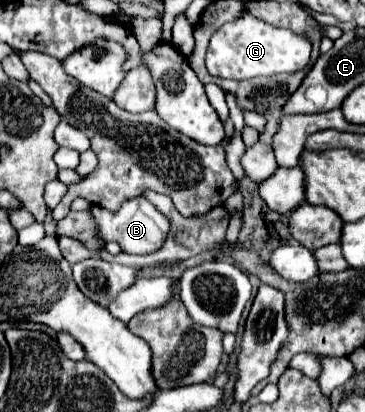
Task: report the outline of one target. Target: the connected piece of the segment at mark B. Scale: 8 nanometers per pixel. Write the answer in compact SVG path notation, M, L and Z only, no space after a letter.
M139 196L133 200L123 202L119 212L109 212L101 206L91 208L97 224L99 224L99 234L105 242L117 242L125 254L151 254L163 246L169 234L169 218L159 212L147 198Z

